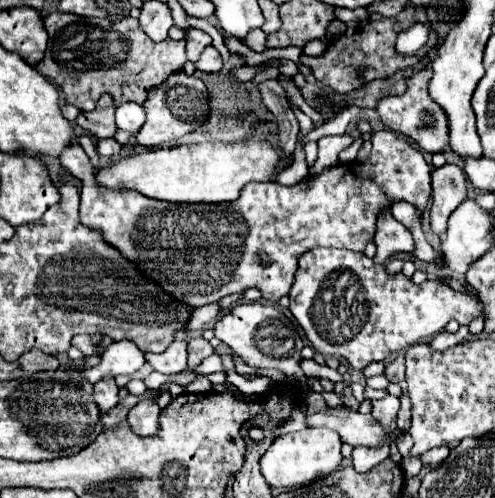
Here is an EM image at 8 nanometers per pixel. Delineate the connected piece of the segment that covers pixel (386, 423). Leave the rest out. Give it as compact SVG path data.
M384 396L382 400L374 400L372 402L372 416L388 430L394 430L397 427L396 418L398 408L400 408L400 400L396 396Z

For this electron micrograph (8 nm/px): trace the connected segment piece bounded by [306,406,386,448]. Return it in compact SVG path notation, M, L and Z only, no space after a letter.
M346 406L306 414L306 426L328 426L336 430L340 434L340 440L344 444L350 444L352 448L356 446L374 448L386 436L386 430L370 414L360 414Z

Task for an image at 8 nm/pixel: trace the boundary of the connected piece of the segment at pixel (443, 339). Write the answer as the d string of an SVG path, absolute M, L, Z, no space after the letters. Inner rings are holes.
M460 326L460 330L458 332L454 332L454 334L450 334L450 332L440 332L438 336L434 336L434 340L430 342L430 346L436 350L446 350L446 348L450 348L450 346L456 346L458 342L462 342L462 340L466 340L466 336L468 336L468 326Z

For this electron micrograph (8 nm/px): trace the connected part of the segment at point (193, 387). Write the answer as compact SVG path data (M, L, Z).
M206 376L194 380L192 384L186 386L186 392L190 392L190 394L204 394L204 392L210 392L210 390L212 390L212 384L210 384L210 380Z

